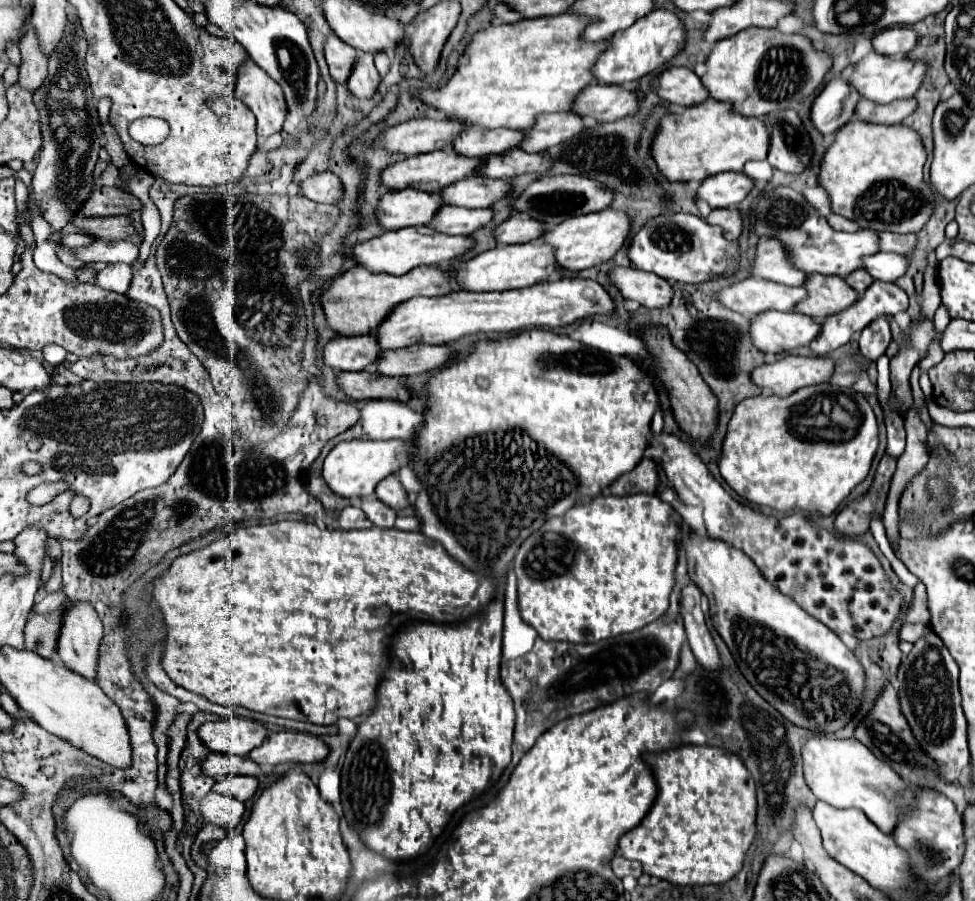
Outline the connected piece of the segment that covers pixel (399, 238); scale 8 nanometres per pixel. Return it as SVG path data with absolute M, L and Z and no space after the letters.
M405 227L399 231L387 231L381 237L373 237L369 241L353 245L349 251L349 259L357 265L369 269L371 273L391 273L403 275L419 265L443 265L451 259L467 253L471 249L469 237L447 237L443 233L435 233L427 227Z

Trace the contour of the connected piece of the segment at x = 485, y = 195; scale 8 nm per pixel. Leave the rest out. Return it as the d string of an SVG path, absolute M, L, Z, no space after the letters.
M467 177L455 181L441 189L441 199L447 205L477 209L477 207L491 207L497 199L505 197L511 191L511 185L497 179L487 177Z

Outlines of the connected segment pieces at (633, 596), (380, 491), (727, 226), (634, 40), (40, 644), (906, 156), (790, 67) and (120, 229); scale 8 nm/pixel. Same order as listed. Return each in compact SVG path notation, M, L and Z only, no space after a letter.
M637 493L637 495L625 495L625 497L597 495L589 503L571 507L565 515L551 517L549 521L545 521L545 525L541 529L537 529L535 533L531 533L531 537L527 537L527 541L521 545L521 549L515 557L515 565L513 565L513 571L517 575L517 593L519 593L517 605L519 605L521 619L525 623L529 623L539 633L541 639L545 639L545 641L569 641L569 643L595 643L601 639L633 633L637 629L645 627L647 623L659 619L669 607L669 593L671 593L673 583L675 583L675 577L673 577L675 563L677 563L675 537L679 533L679 523L675 519L671 519L671 515L673 515L673 507L663 503L657 495Z
M391 473L387 475L383 481L379 481L379 485L375 487L375 497L381 499L383 503L387 503L389 507L397 509L397 507L403 507L407 505L407 493L399 481L399 473Z
M723 207L723 209L715 209L711 211L705 221L709 225L717 225L723 229L723 235L725 239L729 241L735 241L741 233L741 227L743 227L743 221L741 221L741 215L739 215L739 209L737 207Z
M665 9L651 11L649 15L635 21L629 29L619 31L609 39L609 47L599 53L591 73L597 83L605 85L621 85L637 81L643 75L657 71L669 59L673 59L677 51L683 47L683 41L685 41L685 27L675 13Z
M61 609L51 615L33 615L25 625L25 649L39 653L41 657L53 655L57 647L57 633L59 633L59 619Z
M849 121L835 133L825 157L821 159L819 185L827 191L831 201L831 211L847 219L855 219L859 227L873 231L893 231L893 233L917 233L933 213L935 193L923 181L925 149L919 135L905 125L875 125L865 121Z
M747 29L733 37L717 41L707 57L707 73L701 77L709 97L733 105L733 113L743 117L763 117L775 109L789 105L817 91L831 59L817 51L803 35L783 35L775 29Z
M75 217L71 221L79 233L85 233L89 237L105 239L105 241L117 241L125 239L131 243L141 243L141 237L135 233L129 217Z

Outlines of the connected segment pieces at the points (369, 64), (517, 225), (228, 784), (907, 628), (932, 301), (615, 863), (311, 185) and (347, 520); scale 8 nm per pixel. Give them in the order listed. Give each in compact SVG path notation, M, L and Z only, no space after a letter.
M359 51L351 75L347 79L347 87L351 93L357 93L357 97L371 97L379 85L381 77L373 65L373 55Z
M519 213L493 229L493 237L499 245L529 243L539 239L539 233L543 233L543 225L539 221L531 221L531 217L519 217Z
M229 775L229 777L223 777L223 779L215 781L213 791L221 793L221 795L235 797L237 801L247 801L247 799L251 799L255 795L257 785L259 783L257 783L255 777L249 777L249 775Z
M903 625L901 631L899 631L899 639L913 643L913 641L917 641L927 631L931 631L927 625Z
M929 261L925 267L925 281L923 281L923 307L921 313L927 313L927 317L933 317L935 309L941 303L941 295L939 295L939 285L937 285L937 277L935 277L935 265Z
M619 851L615 853L613 861L611 861L611 869L617 877L625 877L625 875L633 875L633 877L639 877L641 875L641 867L637 861L629 861L625 859Z
M331 171L313 173L311 177L299 183L299 189L305 197L319 201L319 203L331 203L331 205L335 205L343 193L339 179Z
M349 505L341 511L341 517L339 517L339 525L343 529L369 529L373 527L373 523L367 519L367 515L363 513L363 509L355 507L355 505Z

